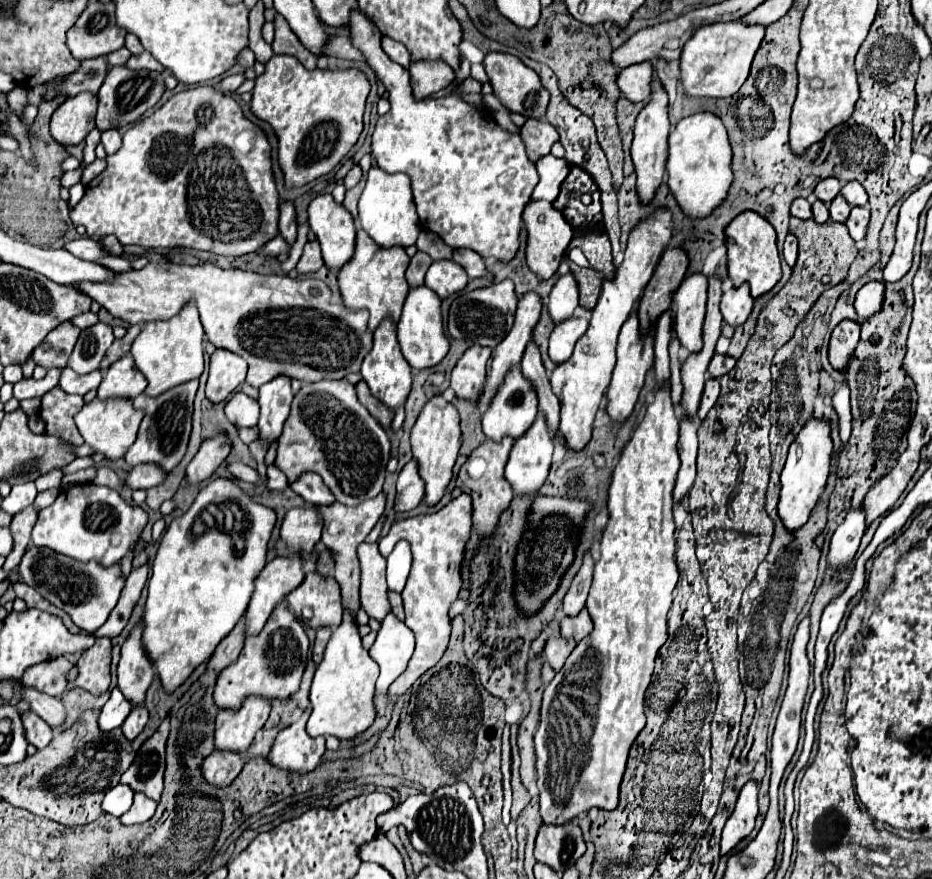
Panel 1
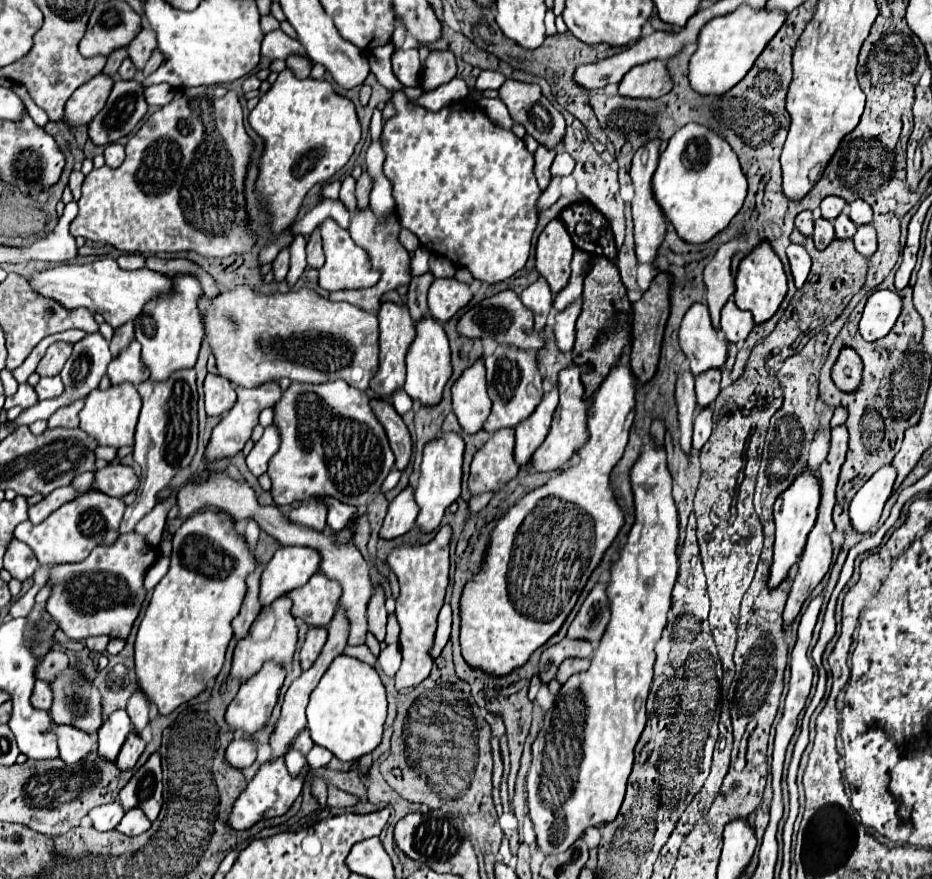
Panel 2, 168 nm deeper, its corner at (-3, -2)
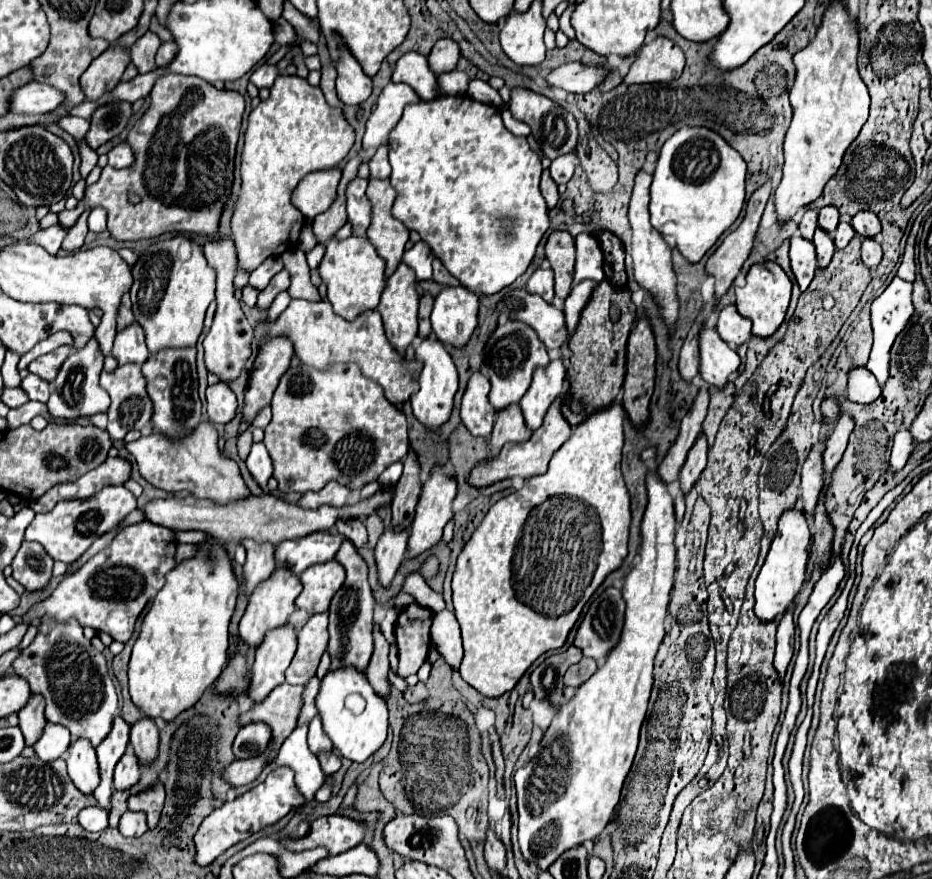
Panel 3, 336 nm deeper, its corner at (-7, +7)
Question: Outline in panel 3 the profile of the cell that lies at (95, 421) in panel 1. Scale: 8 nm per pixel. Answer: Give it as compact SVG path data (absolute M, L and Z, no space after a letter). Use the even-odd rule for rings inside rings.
M123 364L117 366L113 372L101 372L99 384L109 392L111 396L111 408L107 412L109 416L109 424L107 424L107 432L111 436L111 440L123 440L123 436L129 430L141 430L153 416L153 402L147 396L145 390L145 376L141 374L141 366L137 364Z

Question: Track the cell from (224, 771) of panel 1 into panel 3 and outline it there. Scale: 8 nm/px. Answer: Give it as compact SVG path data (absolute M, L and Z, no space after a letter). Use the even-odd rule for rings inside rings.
M265 722L243 726L233 742L233 754L235 758L255 758L257 754L265 752L269 740L271 740L271 728Z

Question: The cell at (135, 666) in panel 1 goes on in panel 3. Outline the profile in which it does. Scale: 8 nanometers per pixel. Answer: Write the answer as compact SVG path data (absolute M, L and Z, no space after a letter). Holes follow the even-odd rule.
M143 718L131 726L131 744L141 766L149 766L159 754L159 730L153 720Z

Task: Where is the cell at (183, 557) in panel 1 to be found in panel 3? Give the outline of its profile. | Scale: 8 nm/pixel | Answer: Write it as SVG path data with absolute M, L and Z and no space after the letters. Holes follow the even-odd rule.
M207 538L201 544L201 550L195 558L181 562L181 566L173 568L167 574L165 586L155 596L151 610L147 612L141 634L133 644L131 660L129 660L129 694L139 712L151 720L163 718L165 722L175 720L183 710L191 708L201 694L219 678L221 670L227 664L227 630L229 620L235 610L239 582L233 574L231 560L223 546L217 544L215 538Z

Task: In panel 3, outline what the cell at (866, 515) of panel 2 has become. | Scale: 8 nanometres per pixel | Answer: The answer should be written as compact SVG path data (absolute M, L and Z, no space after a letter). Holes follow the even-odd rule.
M899 430L893 438L893 452L891 452L891 470L901 470L911 456L915 444L913 444L913 434L909 430Z

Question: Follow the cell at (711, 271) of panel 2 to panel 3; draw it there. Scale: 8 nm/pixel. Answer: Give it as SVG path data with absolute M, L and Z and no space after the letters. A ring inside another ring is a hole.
M767 180L763 186L759 186L749 204L747 204L747 212L743 222L737 226L737 230L733 230L729 236L725 236L725 240L721 242L721 246L717 248L717 252L709 258L707 262L707 272L715 278L715 296L721 298L729 286L733 284L735 276L739 274L743 262L747 260L751 248L753 248L753 238L755 232L759 228L759 220L763 216L763 208L771 196L771 182Z

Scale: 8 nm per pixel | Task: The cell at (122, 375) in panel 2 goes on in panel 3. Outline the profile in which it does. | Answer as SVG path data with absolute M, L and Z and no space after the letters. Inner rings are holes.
M137 322L117 332L113 356L117 358L119 364L129 364L129 362L143 364L149 358L149 350L145 346L145 334Z

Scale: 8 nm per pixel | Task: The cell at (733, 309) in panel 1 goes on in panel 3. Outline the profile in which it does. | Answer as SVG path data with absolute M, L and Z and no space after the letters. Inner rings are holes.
M729 304L729 306L725 306L721 310L715 328L717 328L719 336L731 348L737 348L737 346L745 344L751 338L751 322L749 322L749 318L743 318L733 304Z

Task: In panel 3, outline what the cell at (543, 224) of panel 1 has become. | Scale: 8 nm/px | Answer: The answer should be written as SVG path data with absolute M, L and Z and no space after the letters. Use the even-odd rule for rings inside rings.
M553 232L545 246L547 260L555 272L555 296L565 300L573 284L573 264L575 264L575 242L569 232Z

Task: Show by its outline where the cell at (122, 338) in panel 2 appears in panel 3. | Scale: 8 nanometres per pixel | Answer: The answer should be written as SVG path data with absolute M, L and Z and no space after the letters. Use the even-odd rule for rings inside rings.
M125 294L125 298L121 300L121 306L119 306L119 314L117 314L117 330L127 328L131 322L133 322L131 300L129 300L129 294Z

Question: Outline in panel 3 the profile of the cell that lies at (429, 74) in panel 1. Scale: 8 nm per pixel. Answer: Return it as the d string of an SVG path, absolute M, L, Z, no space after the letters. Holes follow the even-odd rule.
M441 38L433 46L433 50L427 56L427 60L429 60L429 66L431 66L431 70L435 74L443 74L443 72L455 70L457 60L459 60L459 46L457 46L457 42L453 42L451 38Z

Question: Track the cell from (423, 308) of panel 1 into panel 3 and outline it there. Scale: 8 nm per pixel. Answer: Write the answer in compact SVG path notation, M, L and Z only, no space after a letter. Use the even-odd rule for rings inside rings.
M435 336L421 340L421 344L415 350L415 356L417 360L423 362L423 370L419 376L419 392L411 396L413 414L429 432L437 432L449 420L451 410L453 410L453 398L457 392L457 384L459 384L457 370L449 352L445 350L445 346L441 346L441 342Z

